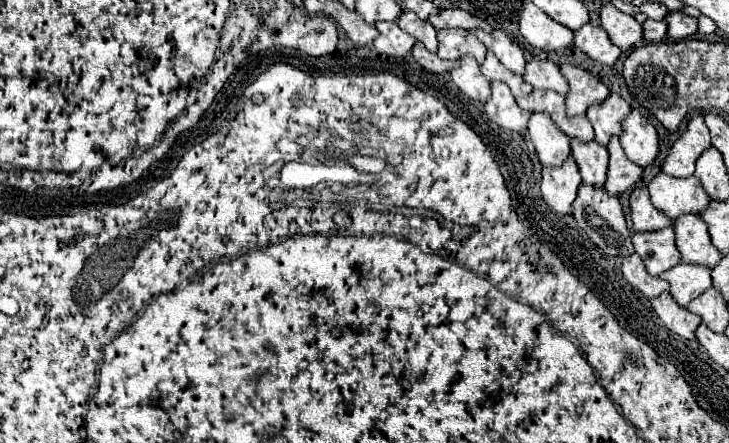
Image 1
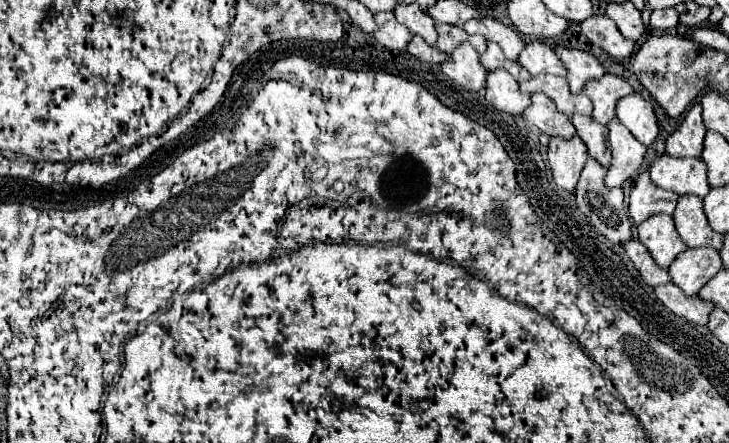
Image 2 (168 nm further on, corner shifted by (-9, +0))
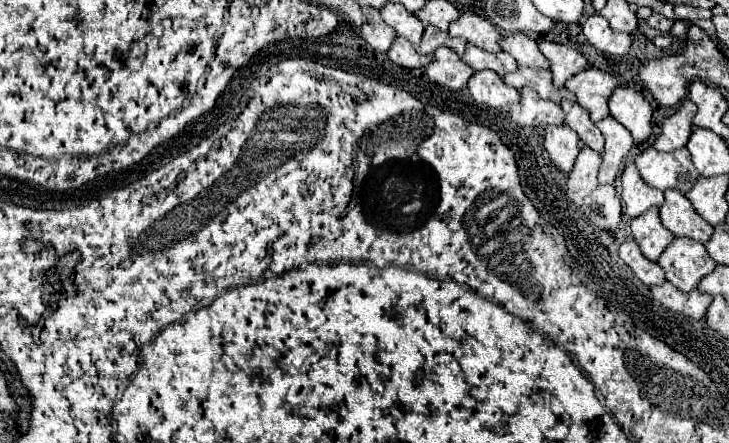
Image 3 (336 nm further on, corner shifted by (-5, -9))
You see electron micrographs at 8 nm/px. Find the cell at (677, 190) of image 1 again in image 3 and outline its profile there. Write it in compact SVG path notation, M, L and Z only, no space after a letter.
M653 146L645 148L641 154L635 156L635 164L641 172L641 178L659 190L677 188L687 194L697 182L699 172L695 170L689 150L679 148L673 152L659 152Z

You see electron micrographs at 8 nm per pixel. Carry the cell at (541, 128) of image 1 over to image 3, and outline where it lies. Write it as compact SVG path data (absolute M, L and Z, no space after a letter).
M521 88L521 100L509 106L511 120L523 126L545 126L545 124L563 124L561 106L553 100L543 100L531 88Z

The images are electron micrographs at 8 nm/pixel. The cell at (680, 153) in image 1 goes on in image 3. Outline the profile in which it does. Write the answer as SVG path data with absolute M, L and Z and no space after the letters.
M685 98L681 102L681 106L675 110L673 116L669 116L663 126L661 126L661 134L655 138L653 146L661 152L667 152L667 150L677 150L677 148L683 148L689 140L689 134L691 134L691 128L693 128L693 114L697 112L695 104Z

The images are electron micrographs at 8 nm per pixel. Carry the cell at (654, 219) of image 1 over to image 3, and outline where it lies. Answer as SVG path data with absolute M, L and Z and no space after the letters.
M627 162L621 174L621 186L621 198L625 202L625 212L629 214L629 218L643 214L645 210L649 210L649 206L661 206L663 202L663 192L647 186L633 162Z

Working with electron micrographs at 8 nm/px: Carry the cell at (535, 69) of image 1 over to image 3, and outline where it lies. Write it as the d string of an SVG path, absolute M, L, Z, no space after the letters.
M517 32L517 34L505 34L501 38L501 48L515 56L515 60L521 66L537 66L537 68L549 68L547 58L541 54L535 38Z

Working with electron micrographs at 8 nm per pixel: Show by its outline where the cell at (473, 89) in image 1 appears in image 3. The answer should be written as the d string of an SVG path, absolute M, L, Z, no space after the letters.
M441 46L435 50L433 62L425 66L425 74L435 84L451 90L463 90L467 86L469 74L473 74L473 68L465 66L465 62L461 62L461 58L453 50Z

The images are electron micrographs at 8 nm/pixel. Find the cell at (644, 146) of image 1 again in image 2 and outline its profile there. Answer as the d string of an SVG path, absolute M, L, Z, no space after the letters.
M633 93L629 97L623 97L617 103L617 119L643 145L651 145L659 135L659 125L657 125L657 117L655 117L653 105L649 101L645 101L637 93Z

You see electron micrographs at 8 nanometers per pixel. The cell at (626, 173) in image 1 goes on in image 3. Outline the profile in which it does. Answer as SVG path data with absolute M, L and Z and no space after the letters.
M611 116L597 122L597 128L605 136L605 148L603 148L603 156L601 156L603 162L601 162L597 180L601 184L613 184L613 180L621 168L621 162L625 160L625 156L629 154L629 150L633 146L633 138L631 138L629 130Z

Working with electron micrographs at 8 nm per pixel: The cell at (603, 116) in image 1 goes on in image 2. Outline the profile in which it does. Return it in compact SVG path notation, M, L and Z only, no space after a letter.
M605 75L601 81L589 81L583 93L593 101L593 119L601 125L609 125L615 119L617 101L631 95L633 87L615 75Z

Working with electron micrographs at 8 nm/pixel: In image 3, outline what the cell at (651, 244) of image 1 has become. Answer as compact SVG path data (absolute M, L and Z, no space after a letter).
M649 208L641 216L633 218L631 230L635 236L635 242L639 244L641 252L649 260L659 260L661 250L665 250L665 244L673 240L673 234L665 230L665 226L659 220L659 208Z

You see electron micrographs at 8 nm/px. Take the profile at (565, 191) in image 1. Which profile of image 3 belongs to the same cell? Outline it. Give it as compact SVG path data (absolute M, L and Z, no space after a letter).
M565 124L545 126L545 148L551 152L553 164L569 174L579 154L579 136Z

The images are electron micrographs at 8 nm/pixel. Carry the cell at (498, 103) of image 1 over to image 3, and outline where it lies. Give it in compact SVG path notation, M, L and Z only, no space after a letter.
M493 70L473 72L467 88L477 104L485 104L489 108L507 108L519 98L519 92L507 86Z

